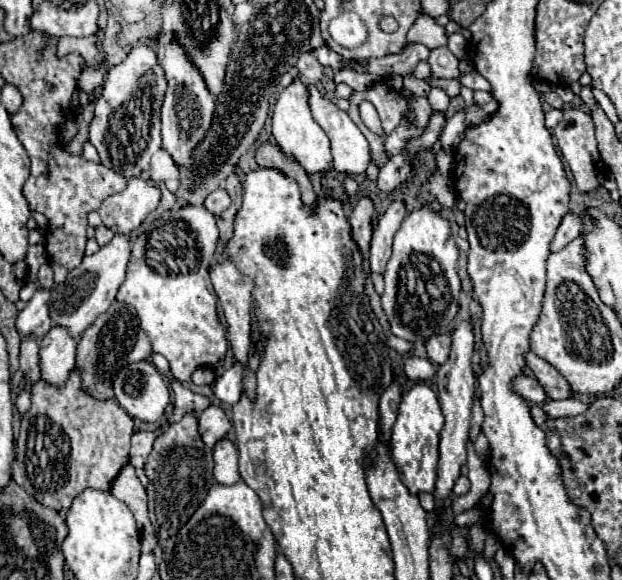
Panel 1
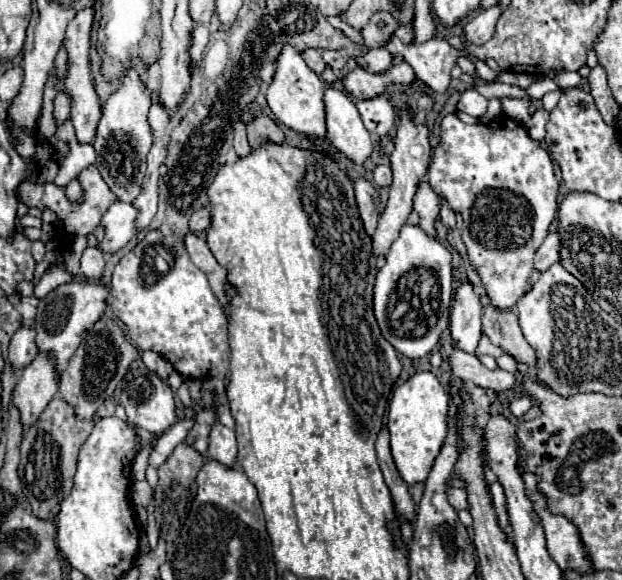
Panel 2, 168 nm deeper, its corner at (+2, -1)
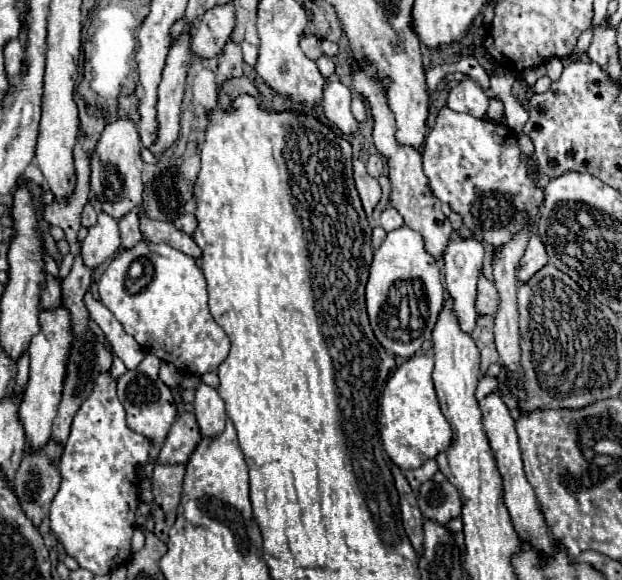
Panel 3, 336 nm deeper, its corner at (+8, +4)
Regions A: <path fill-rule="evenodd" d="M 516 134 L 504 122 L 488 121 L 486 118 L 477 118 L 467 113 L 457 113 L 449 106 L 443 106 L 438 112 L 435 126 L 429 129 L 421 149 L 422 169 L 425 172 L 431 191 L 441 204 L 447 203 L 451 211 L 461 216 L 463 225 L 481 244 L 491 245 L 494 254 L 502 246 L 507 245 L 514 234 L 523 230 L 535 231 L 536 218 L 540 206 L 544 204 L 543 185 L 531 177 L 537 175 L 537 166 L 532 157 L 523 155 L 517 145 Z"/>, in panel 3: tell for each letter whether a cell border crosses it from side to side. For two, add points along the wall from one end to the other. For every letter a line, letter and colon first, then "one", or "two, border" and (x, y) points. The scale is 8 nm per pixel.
A: one

